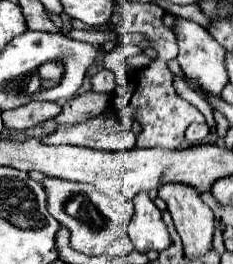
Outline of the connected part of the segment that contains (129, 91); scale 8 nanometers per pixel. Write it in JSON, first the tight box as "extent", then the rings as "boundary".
{"extent":[113,58,205,148],"boundary":[[[155,58],[151,66],[137,70],[135,80],[129,86],[119,88],[113,96],[113,104],[117,106],[117,114],[131,118],[143,126],[143,132],[137,136],[139,148],[179,148],[183,144],[183,136],[189,124],[205,122],[205,116],[191,106],[187,100],[177,96],[173,88],[173,74],[167,68],[167,60]]]}

